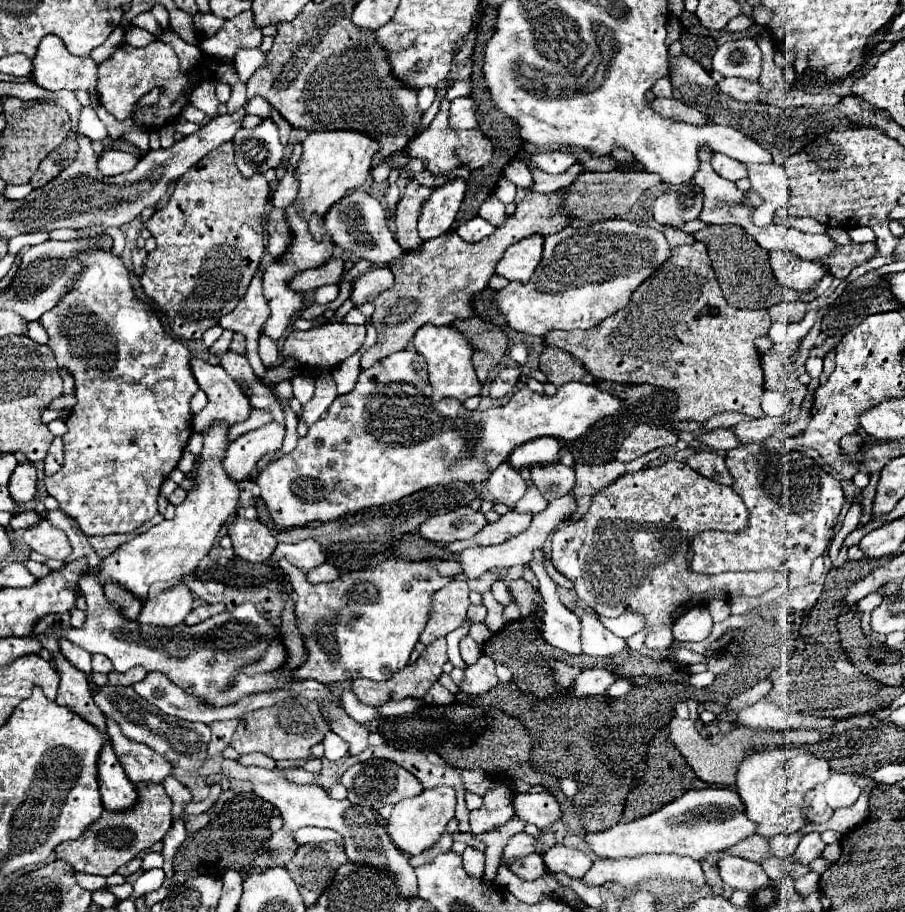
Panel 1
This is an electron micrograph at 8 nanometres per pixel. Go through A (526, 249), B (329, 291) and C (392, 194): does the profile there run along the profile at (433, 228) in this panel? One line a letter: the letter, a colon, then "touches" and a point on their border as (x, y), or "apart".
A: apart
B: apart
C: apart

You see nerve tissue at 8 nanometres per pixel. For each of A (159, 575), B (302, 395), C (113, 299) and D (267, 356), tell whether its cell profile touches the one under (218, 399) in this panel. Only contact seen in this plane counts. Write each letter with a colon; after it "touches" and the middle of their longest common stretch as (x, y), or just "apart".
A: touches (216, 422)
B: apart
C: touches (192, 373)
D: apart

